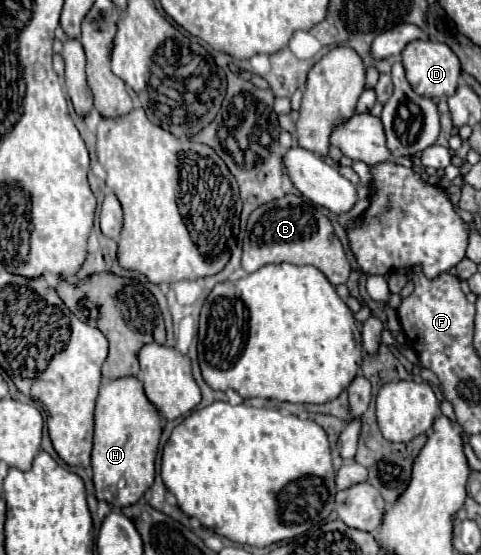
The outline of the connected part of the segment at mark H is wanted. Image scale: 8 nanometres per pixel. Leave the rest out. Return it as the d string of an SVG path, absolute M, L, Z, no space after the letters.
M133 375L103 381L94 411L93 461L91 461L97 499L105 499L113 503L117 509L137 503L141 495L153 485L159 437L161 437L161 415L157 407L147 399L143 383Z

